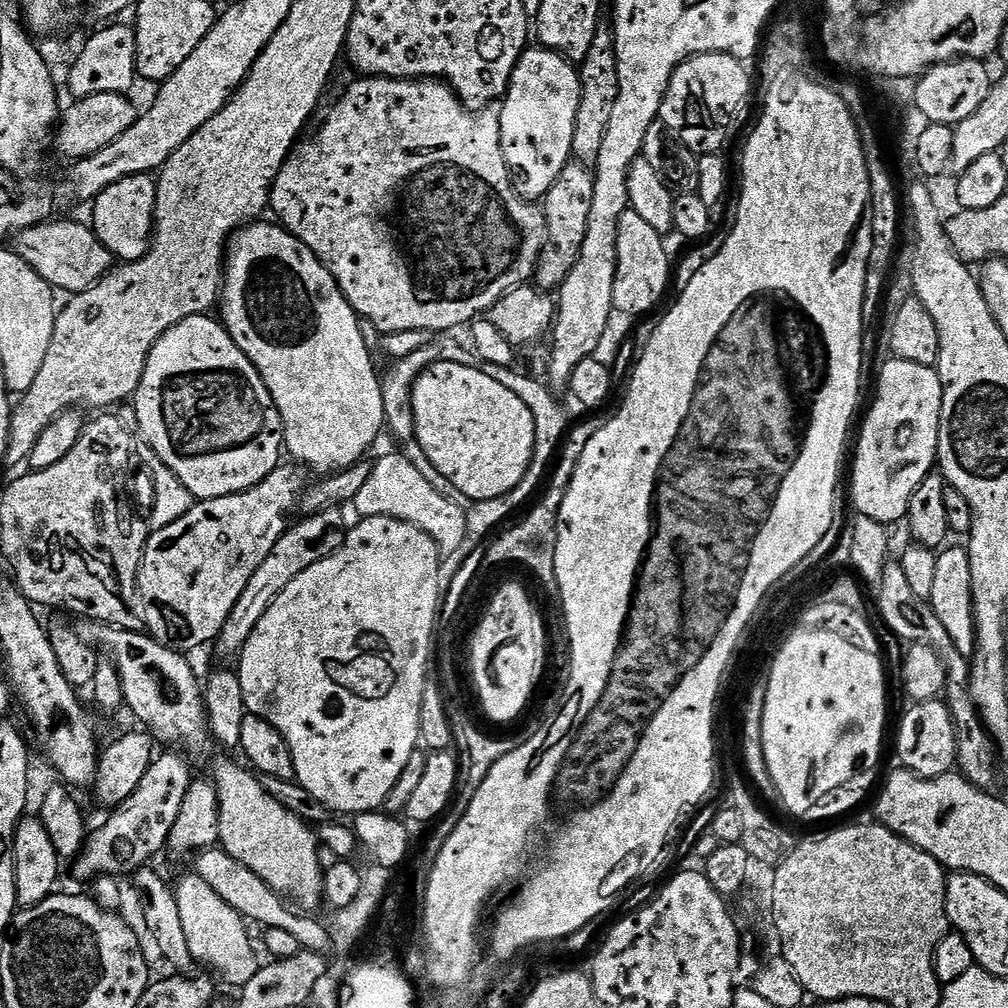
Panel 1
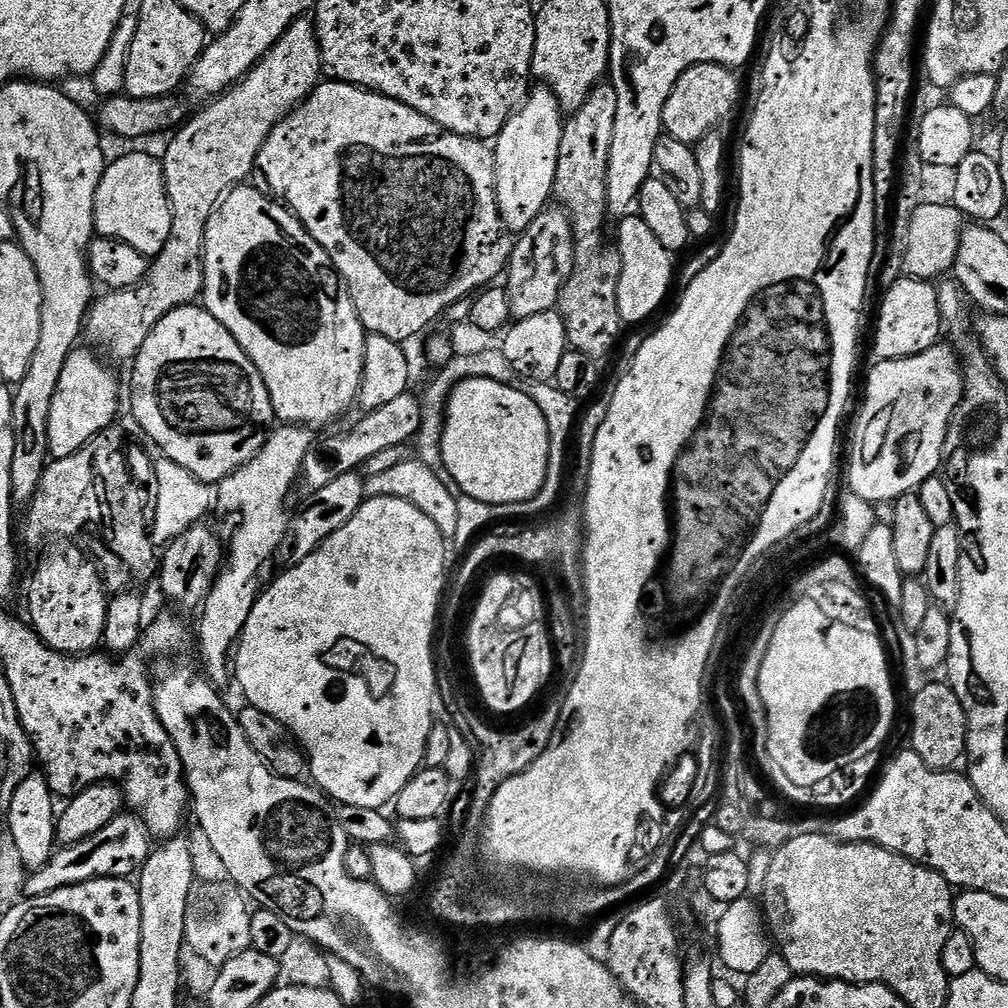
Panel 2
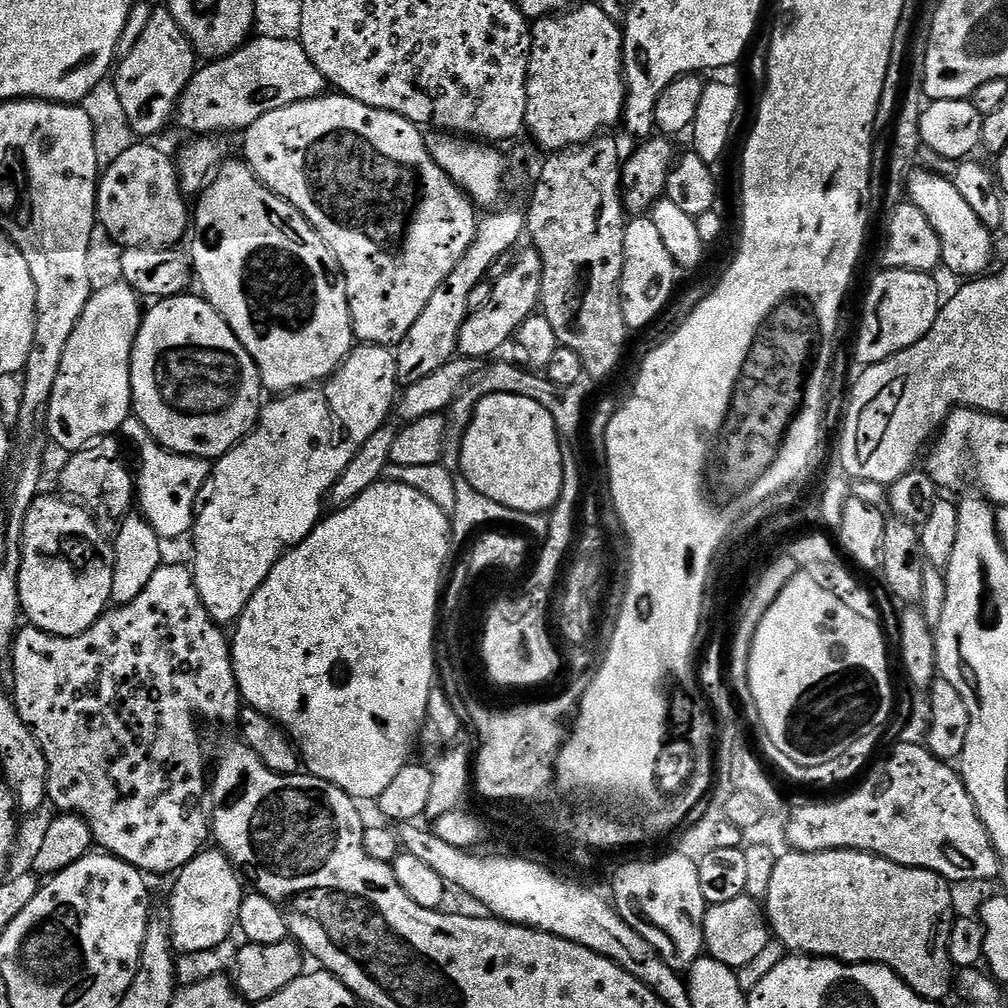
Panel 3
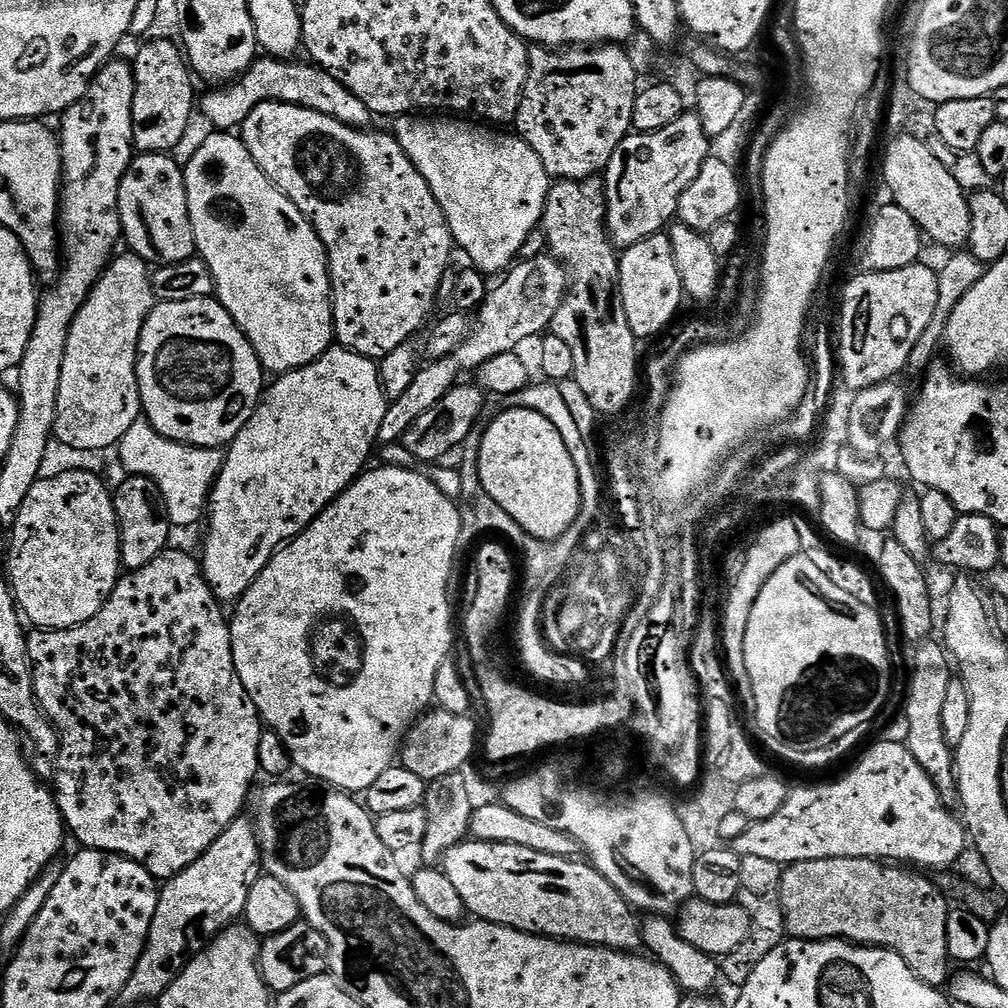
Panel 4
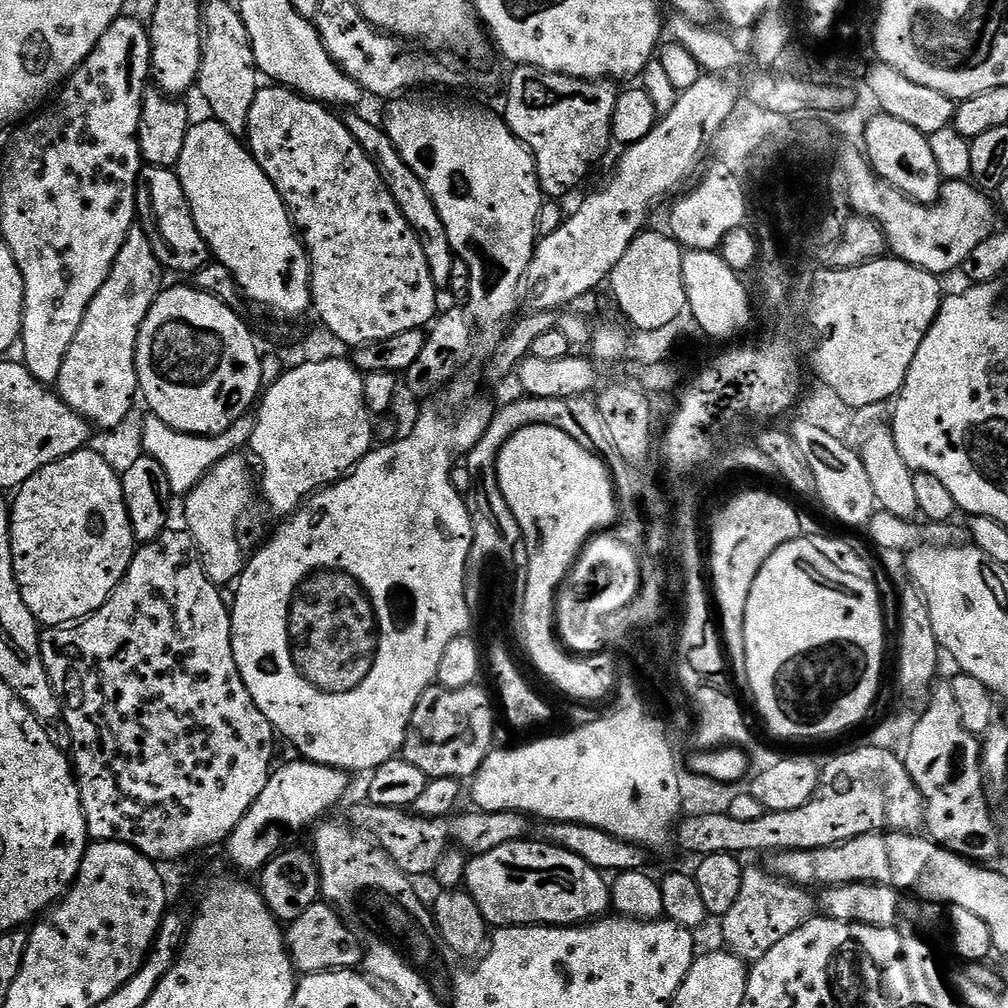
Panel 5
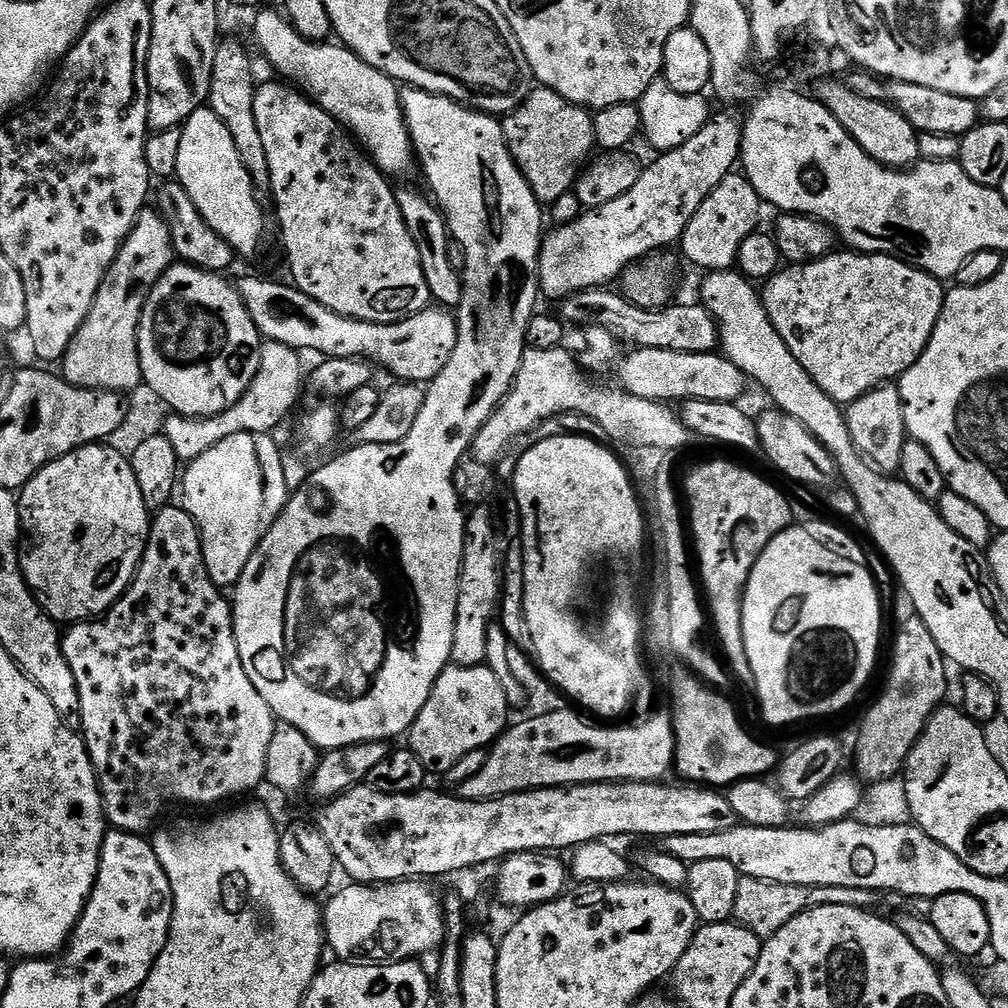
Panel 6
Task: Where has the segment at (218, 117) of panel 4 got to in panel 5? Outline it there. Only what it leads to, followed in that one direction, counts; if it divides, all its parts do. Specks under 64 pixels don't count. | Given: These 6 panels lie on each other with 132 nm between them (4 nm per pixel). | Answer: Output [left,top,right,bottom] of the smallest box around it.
[343,110,454,290]

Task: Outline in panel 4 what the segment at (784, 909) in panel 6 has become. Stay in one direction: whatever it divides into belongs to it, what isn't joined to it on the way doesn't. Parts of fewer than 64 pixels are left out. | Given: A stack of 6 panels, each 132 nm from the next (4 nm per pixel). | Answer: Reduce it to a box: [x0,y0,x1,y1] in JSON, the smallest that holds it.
[718,856,786,986]

